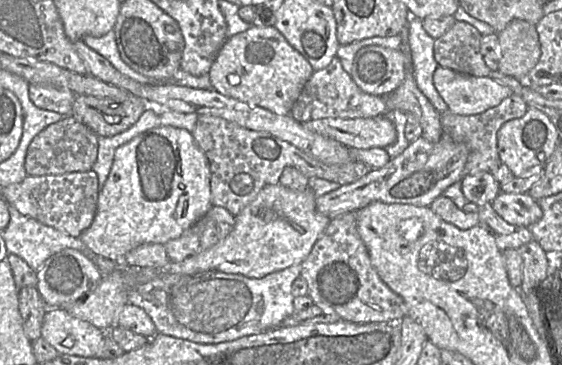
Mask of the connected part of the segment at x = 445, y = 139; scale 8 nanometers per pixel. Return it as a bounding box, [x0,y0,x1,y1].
[316,134,479,230]

